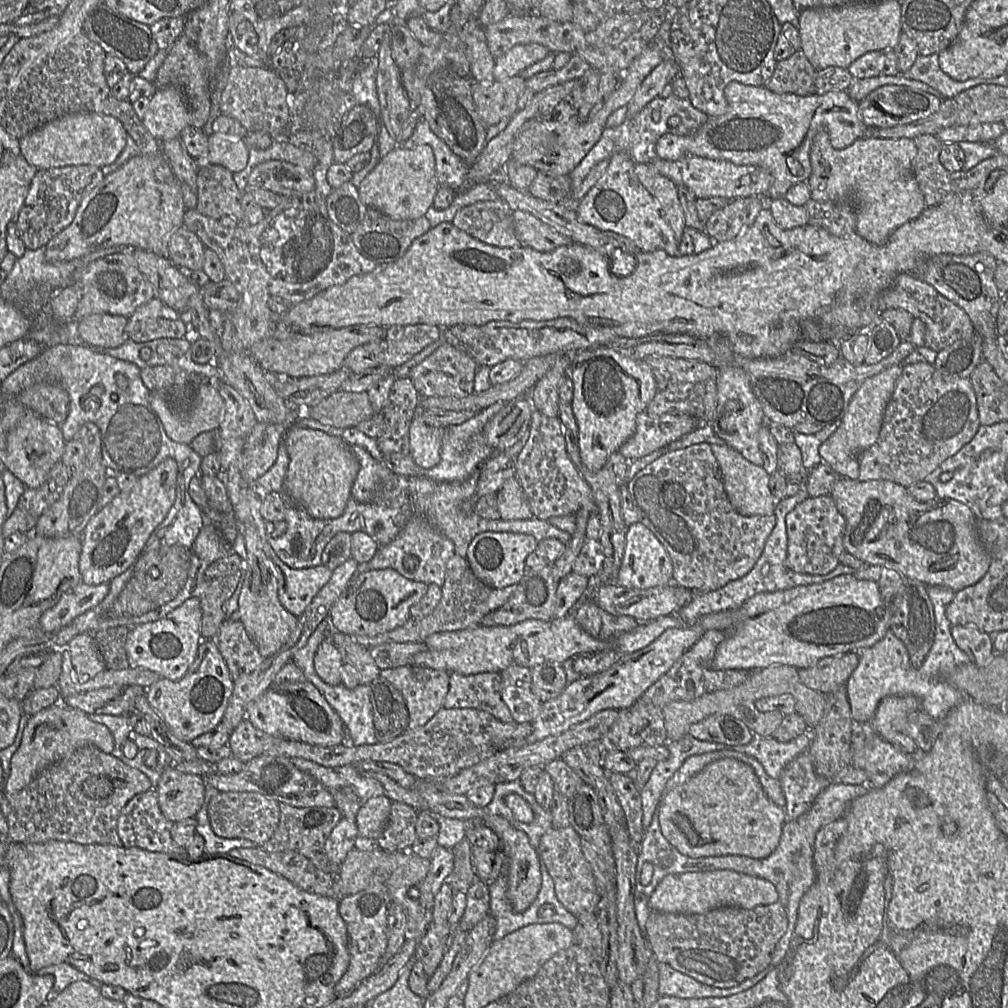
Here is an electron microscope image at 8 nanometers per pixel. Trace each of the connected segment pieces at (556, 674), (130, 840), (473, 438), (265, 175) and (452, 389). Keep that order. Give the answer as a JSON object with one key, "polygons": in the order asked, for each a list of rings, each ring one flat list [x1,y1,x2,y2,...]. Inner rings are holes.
{"polygons":[[[545,661,530,671,531,690,542,703,559,696,568,684,562,663]],[[151,788,132,797,123,807,117,820,117,834,121,846,124,847,138,847,152,852,178,854,184,852,184,848,178,846,171,837,173,824,161,812,157,792]],[[498,401,477,412,462,424,445,429,442,440,440,461,431,469,422,469,421,477,427,477,437,483,462,483,492,455,492,448,487,444,483,430,489,420,499,412,506,402]],[[281,160,259,163,251,172,247,186,255,186,284,197,303,195,315,188,312,172]],[[443,343,411,370,409,376,421,398,465,398,473,393,474,378,479,365,465,352]]]}

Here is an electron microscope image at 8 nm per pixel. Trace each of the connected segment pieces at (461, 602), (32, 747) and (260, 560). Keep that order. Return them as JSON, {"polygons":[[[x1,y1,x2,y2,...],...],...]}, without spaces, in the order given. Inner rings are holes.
{"polygons":[[[455,554,447,562,445,581,441,588,441,600,431,614,420,619,410,618,405,624,382,634,351,637,360,646,370,649,385,643,424,642,434,633,470,628,479,624,482,618,490,612,503,606,514,593,517,585,500,589,489,587,475,576,465,558]],[[57,703,30,715,19,747,9,763,9,773,2,791,4,796,19,792,47,767,60,761,75,749,88,744,96,746,105,753,111,753,114,739,107,726,90,720,85,712]],[[236,520,236,528,245,538,247,558,244,560,244,578,238,600,237,619,240,620,260,654,266,659,277,654,286,644,298,624,298,617,291,614,280,603,278,583,274,572,268,566,255,528]]]}

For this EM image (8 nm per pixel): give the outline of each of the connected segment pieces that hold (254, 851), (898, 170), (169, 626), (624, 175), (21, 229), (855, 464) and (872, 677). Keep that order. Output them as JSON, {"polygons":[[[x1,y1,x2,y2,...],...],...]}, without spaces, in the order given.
{"polygons":[[[280,803,279,824,263,846,235,848,228,853,233,857,265,867,306,892,339,899,341,896,335,895,334,891,338,866,329,862,325,842,341,819,342,814,335,806,294,807]],[[820,130,812,139,810,148,811,175,806,181,811,192,811,199,819,202,853,201,857,212,857,233,873,245,882,246,893,231,903,224,917,218,923,212,925,200,914,173,916,146,909,138,874,138,857,139,848,147,836,150,830,143,827,130]],[[191,597,165,617,154,622,143,623,130,628,125,646,129,667,146,668,158,673,162,678,172,681,180,680,195,661,201,641,209,640,202,639,201,621,202,609,200,600,199,598]],[[627,152,613,155,604,175,575,206,577,217,584,224,627,237,643,252,664,250,669,256,681,256,674,231,656,199,637,178,635,164]],[[68,165,39,170,33,177,24,205,16,219,16,229,27,249,44,247,71,224,82,199,104,179,98,166]],[[902,364,890,366,864,380,850,399,838,428,820,445,819,455,822,462,828,464,838,475,851,480,858,479,860,455,878,439,885,407,892,396,902,367]],[[927,585,926,588,935,617,935,635,930,650,922,663,914,668,910,663,906,646,890,630,874,645,861,650,858,664,845,684,854,722,869,722,880,701,888,696,916,696,921,700,921,709,938,721,966,699,961,691,947,682,952,669,969,663,968,656,956,645,951,635,952,624,945,615,946,606,956,592,937,585]]]}

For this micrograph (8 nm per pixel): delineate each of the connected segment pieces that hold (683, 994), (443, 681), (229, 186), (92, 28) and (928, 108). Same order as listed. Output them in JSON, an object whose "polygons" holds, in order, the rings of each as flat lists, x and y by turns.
{"polygons":[[[658,963,659,994,677,998,709,998,725,997,743,992,758,983,774,968,769,965,753,978,747,979,736,987,721,989,702,984,694,978,685,975,666,963]],[[403,666,392,669,382,669,380,677,392,683,402,694,409,714,409,722,406,731,411,731,426,724,439,710,449,690,450,674,443,670,437,670,421,666]],[[218,164,202,166,197,174,197,204,195,210,208,217,233,217,239,227,249,226,241,206,242,192,229,169]],[[105,3,97,5,85,18,84,32,109,55,121,59,128,72,137,75,142,72,149,61,160,51,150,26,135,21,111,9]],[[885,85,872,91,859,103,859,114,870,130,893,128,928,117,939,110,941,103,942,99,922,90]]]}

